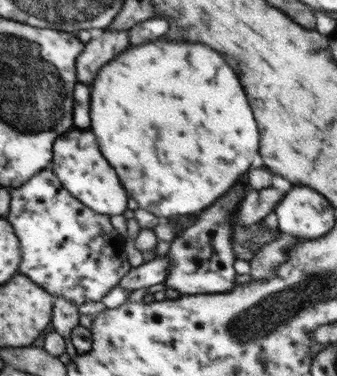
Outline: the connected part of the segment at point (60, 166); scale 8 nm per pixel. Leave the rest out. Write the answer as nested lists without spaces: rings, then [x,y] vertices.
[[[74,127],[54,141],[53,149],[53,158],[50,163],[51,171],[72,196],[96,213],[113,216],[123,214],[126,211],[128,195],[126,195],[124,187],[120,185],[114,169],[100,155],[96,139],[90,131],[82,131],[82,129]]]

